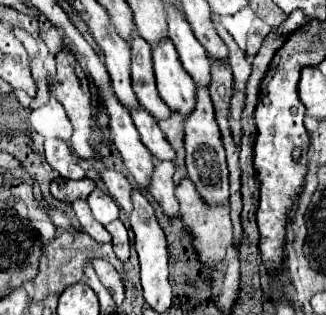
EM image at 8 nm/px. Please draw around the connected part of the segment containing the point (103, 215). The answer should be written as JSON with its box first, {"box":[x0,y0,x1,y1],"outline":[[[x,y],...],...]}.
{"box":[88,188,120,226],"outline":[[[96,188],[96,190],[90,192],[88,204],[90,204],[94,220],[98,220],[102,226],[108,226],[120,214],[120,208],[116,206],[116,202],[106,192],[102,192],[100,188]]]}

